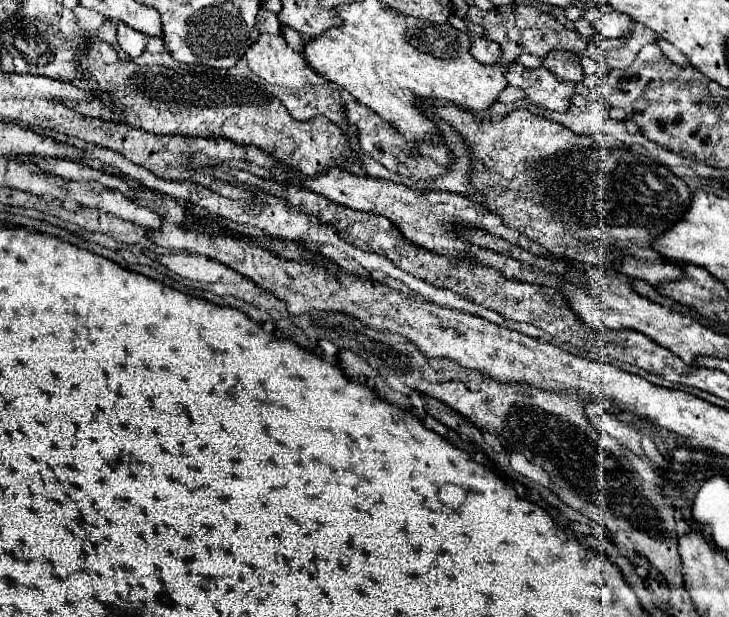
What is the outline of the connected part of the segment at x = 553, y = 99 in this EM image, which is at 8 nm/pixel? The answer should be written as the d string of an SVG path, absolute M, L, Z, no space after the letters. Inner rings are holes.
M511 64L505 72L505 78L509 86L523 88L527 98L541 108L555 110L555 112L567 112L571 106L571 98L575 96L575 82L557 80L549 70L535 68L527 70L521 64Z

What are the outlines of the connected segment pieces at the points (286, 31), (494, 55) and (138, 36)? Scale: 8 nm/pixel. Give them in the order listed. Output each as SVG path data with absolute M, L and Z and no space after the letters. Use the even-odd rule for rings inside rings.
M283 28L283 38L289 46L293 46L297 52L303 52L305 50L305 40L299 36L299 32L291 30L291 28Z
M475 38L471 42L471 54L473 58L477 58L481 64L497 64L501 62L501 48L485 38Z
M119 22L117 26L117 39L119 45L128 56L135 58L146 50L150 37L147 34L129 30L129 26L125 26L123 22Z

